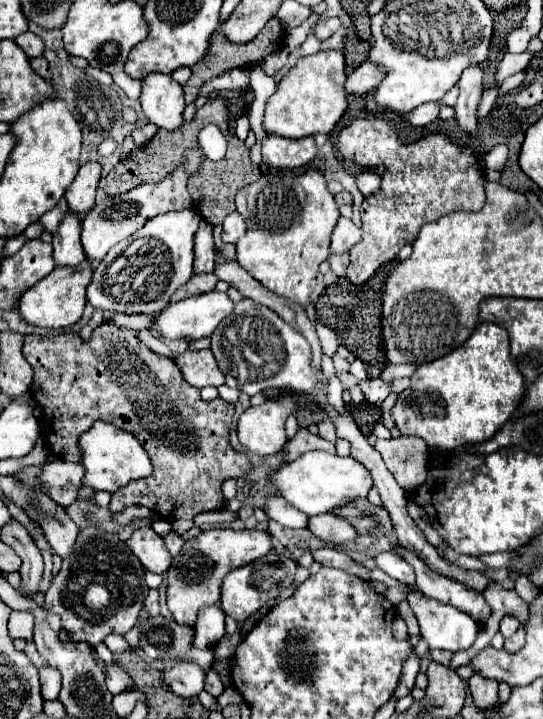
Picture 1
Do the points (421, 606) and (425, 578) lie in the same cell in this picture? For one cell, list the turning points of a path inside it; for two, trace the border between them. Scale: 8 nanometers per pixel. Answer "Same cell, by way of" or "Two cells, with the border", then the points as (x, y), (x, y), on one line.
Two cells, with the border (414, 588), (425, 594), (428, 598), (438, 600), (442, 604), (455, 606), (458, 610), (469, 614), (474, 619), (474, 622), (477, 622), (480, 626)

